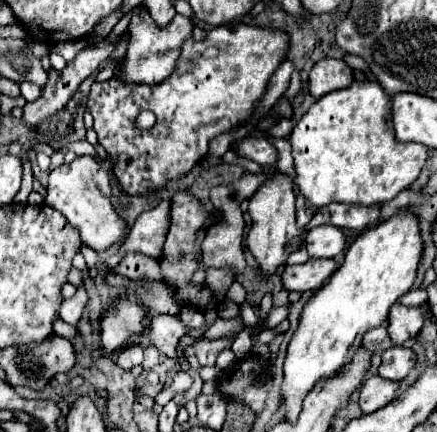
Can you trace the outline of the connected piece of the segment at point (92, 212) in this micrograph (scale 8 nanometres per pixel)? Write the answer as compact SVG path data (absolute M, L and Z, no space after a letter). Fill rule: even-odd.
M77 157L73 163L57 167L49 173L45 205L57 209L67 219L67 223L79 231L81 243L95 251L107 251L111 245L119 243L121 237L127 233L125 219L113 207L111 195L113 167L115 161L111 157L107 159Z

